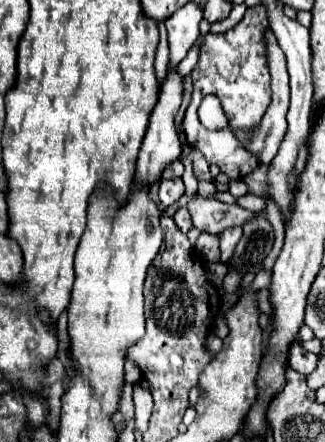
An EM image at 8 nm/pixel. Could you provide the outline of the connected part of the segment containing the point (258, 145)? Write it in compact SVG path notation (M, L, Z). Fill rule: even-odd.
M265 32L265 40L267 40L267 60L269 60L269 68L271 68L271 88L273 88L273 100L261 120L261 124L247 134L247 150L259 158L261 166L267 166L273 160L273 154L277 154L277 146L281 144L281 138L285 136L285 114L287 114L287 106L289 106L289 74L287 74L287 60L283 50L277 46L277 38L275 34Z

